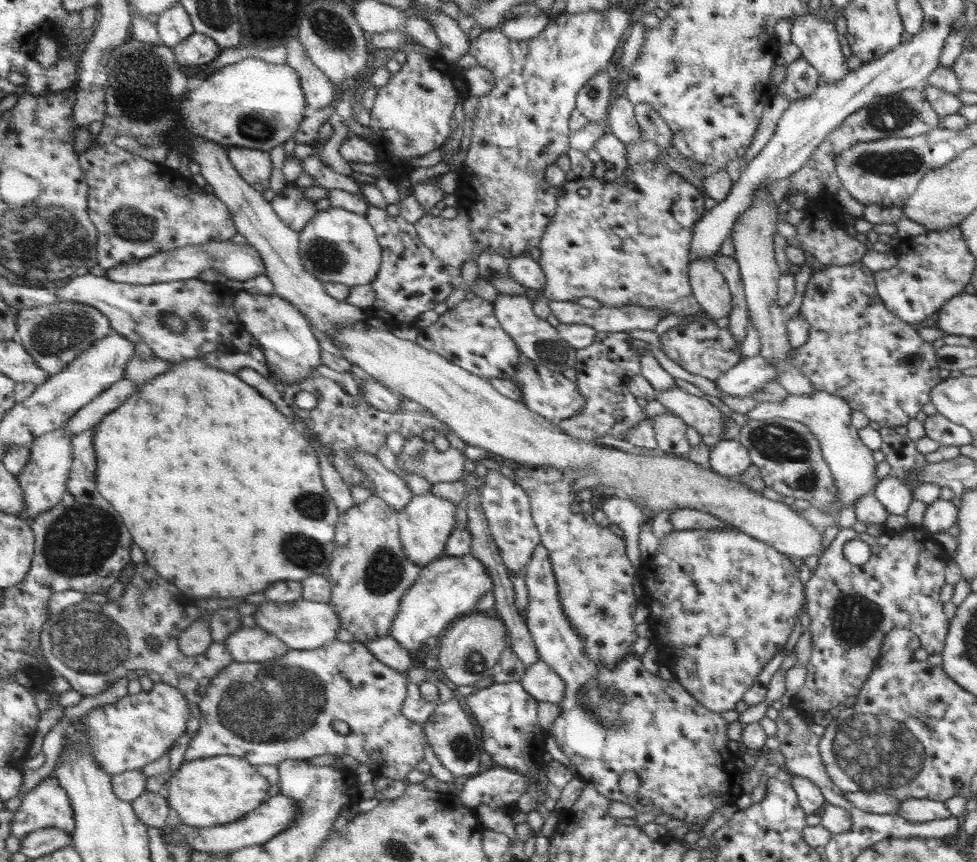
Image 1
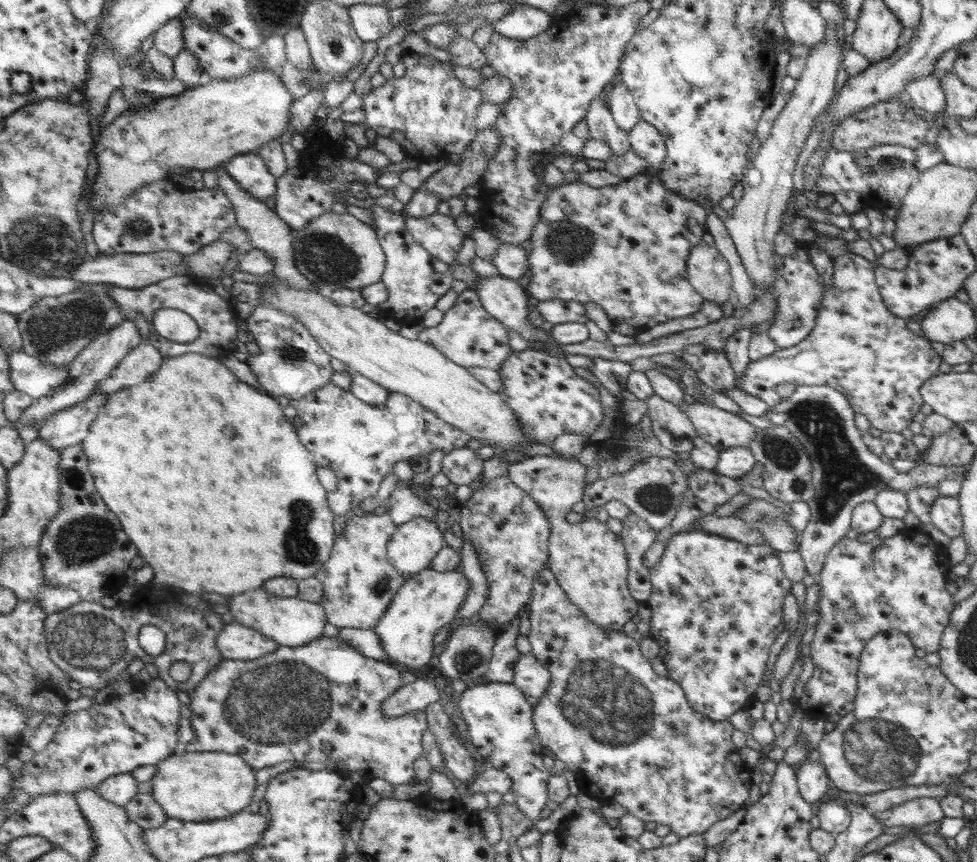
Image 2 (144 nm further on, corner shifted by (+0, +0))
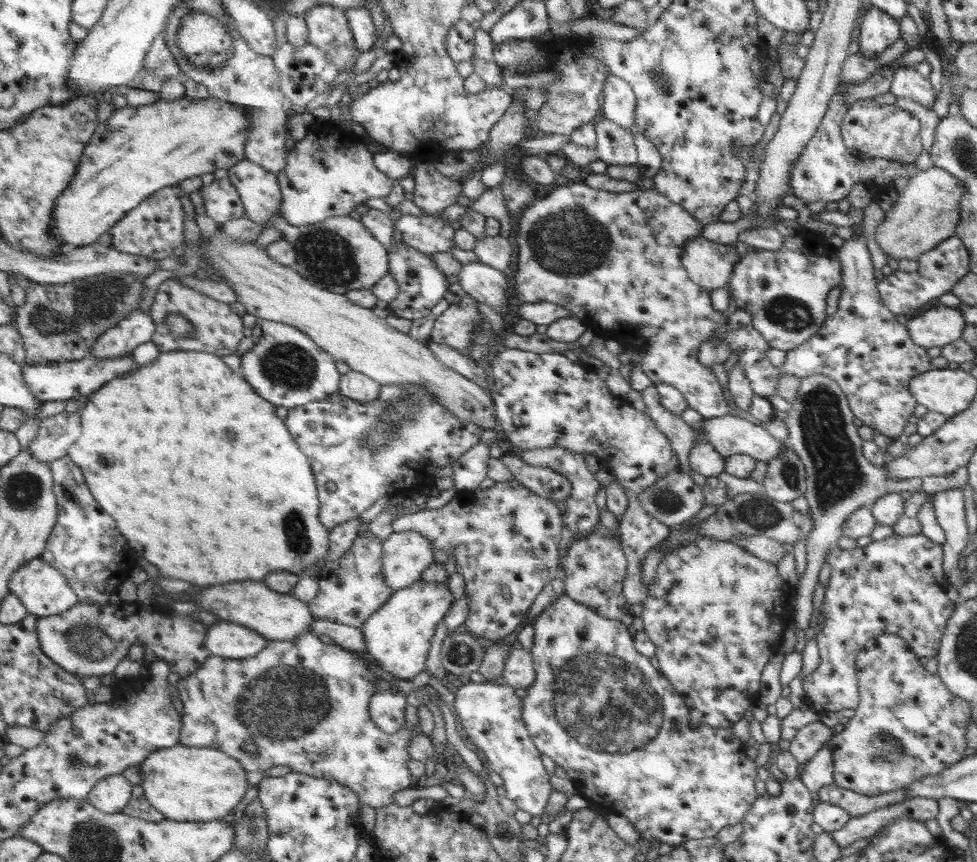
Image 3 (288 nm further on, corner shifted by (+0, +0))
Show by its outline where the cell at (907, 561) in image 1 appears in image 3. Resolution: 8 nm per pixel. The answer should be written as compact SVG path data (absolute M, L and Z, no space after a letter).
M893 534L863 548L835 548L827 554L827 566L831 572L821 604L823 628L815 636L819 666L803 680L803 704L821 718L829 710L857 708L855 658L865 642L879 634L893 634L903 638L917 658L933 660L937 658L947 620L955 610L955 602L947 598L951 584L945 580L943 550L921 534Z

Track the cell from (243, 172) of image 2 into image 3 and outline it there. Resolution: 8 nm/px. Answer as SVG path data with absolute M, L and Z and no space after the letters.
M245 158L229 170L227 180L239 190L249 220L255 220L257 224L263 224L267 228L267 220L273 214L281 212L281 182L273 172L267 172L265 166Z

